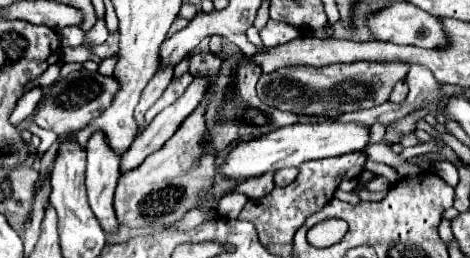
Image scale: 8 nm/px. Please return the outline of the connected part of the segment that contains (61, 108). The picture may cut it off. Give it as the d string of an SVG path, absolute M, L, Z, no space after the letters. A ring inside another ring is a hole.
M82 68L78 72L70 72L68 76L58 78L56 84L48 92L42 94L42 98L40 98L42 106L34 112L32 120L36 126L52 130L58 136L76 132L76 130L84 128L84 124L88 124L88 120L92 120L100 112L104 112L104 108L108 108L108 104L112 104L112 96L114 96L116 88L118 88L118 84L112 76L106 78L98 72L88 72L86 68Z

